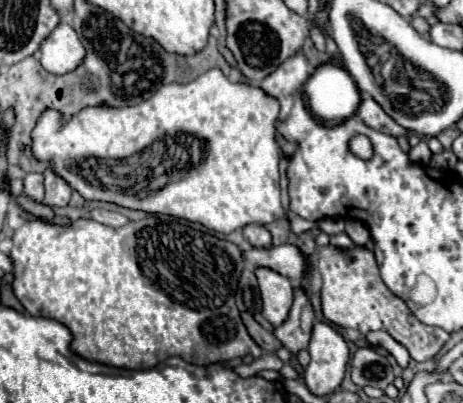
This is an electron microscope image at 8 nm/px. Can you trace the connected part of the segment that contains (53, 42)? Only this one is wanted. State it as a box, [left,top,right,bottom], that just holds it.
[40,24,86,74]

